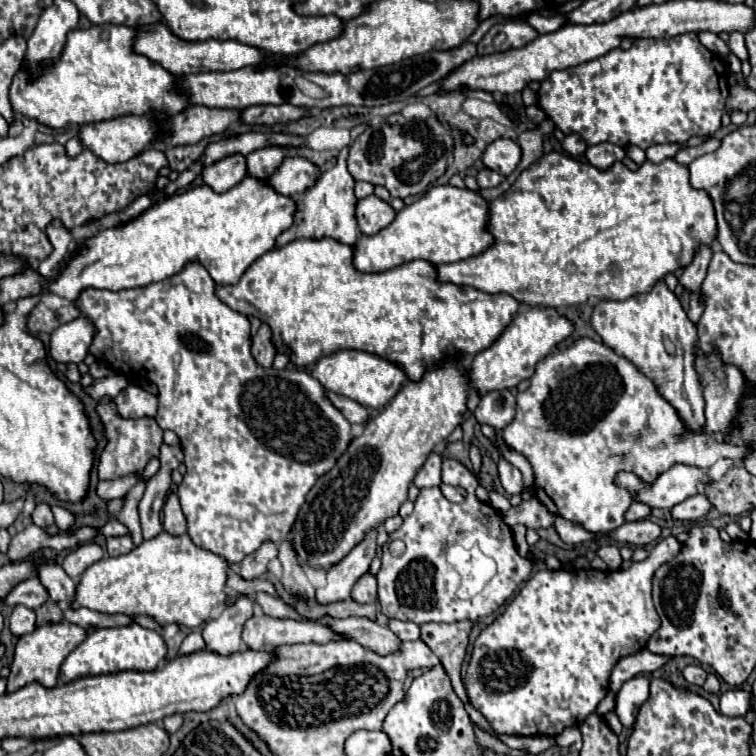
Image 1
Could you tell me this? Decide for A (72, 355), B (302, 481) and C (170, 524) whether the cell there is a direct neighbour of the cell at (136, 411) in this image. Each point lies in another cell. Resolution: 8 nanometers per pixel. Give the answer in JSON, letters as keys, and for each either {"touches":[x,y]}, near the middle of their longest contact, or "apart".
{"A":"apart","B":{"touches":[158,406]},"C":"apart"}

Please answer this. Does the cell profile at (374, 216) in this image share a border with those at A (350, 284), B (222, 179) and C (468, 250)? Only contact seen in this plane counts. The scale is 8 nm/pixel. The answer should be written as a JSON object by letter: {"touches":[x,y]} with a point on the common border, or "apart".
{"A":"apart","B":"apart","C":{"touches":[380,230]}}

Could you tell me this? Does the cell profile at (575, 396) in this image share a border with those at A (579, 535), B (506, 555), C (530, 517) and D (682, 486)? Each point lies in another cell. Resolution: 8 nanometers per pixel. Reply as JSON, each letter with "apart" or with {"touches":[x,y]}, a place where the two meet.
{"A":{"touches":[577,523]},"B":"apart","C":{"touches":[544,505]},"D":{"touches":[652,480]}}

